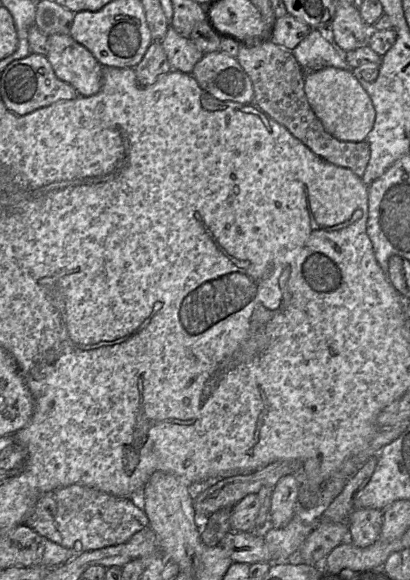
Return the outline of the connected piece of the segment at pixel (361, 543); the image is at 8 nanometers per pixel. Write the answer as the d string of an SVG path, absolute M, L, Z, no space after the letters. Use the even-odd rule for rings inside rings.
M374 508L354 509L348 518L348 540L357 547L367 547L380 536L383 511Z

